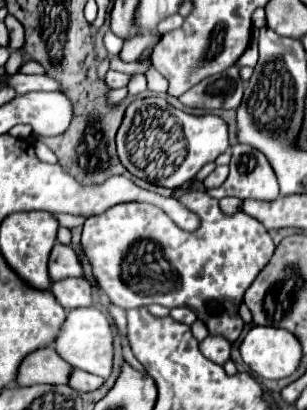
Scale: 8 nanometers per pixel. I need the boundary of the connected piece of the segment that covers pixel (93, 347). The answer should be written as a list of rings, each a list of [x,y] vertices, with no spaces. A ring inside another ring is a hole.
[[[96,307],[70,311],[66,323],[62,325],[62,331],[60,331],[58,339],[54,341],[54,349],[58,351],[58,355],[62,359],[66,359],[76,369],[100,375],[104,379],[108,379],[110,373],[112,373],[114,339],[112,339],[112,331],[110,331],[108,319]]]

